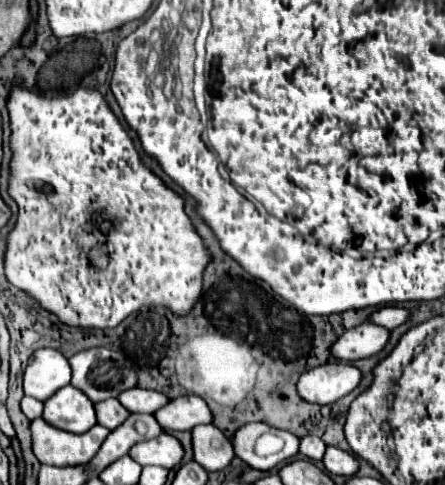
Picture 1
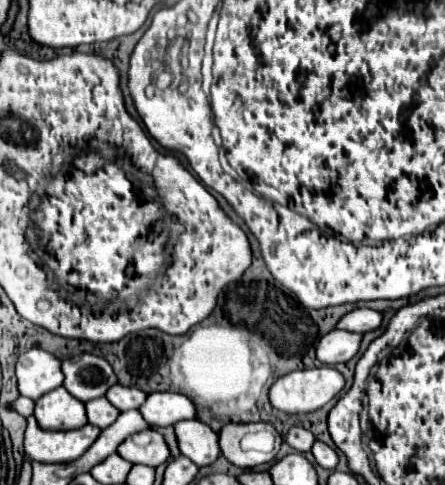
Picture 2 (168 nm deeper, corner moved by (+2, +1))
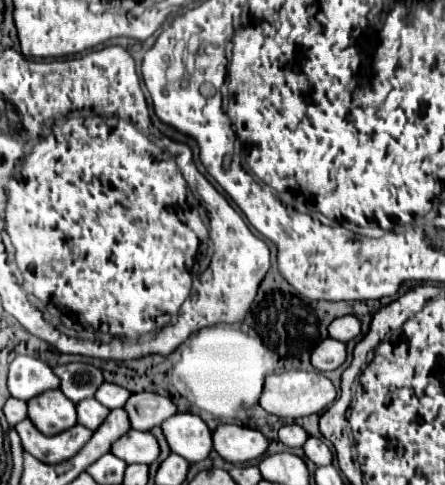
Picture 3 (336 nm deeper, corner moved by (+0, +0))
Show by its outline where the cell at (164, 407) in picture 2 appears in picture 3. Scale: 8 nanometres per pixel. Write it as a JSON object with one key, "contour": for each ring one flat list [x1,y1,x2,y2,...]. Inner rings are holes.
{"contour":[[134,393,124,405,130,425,138,431,150,431,154,425,160,425,164,419,176,413,176,405,156,393]]}

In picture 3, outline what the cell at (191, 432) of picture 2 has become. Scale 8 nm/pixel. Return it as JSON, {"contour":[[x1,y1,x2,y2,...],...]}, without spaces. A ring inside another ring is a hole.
{"contour":[[172,415,162,423,162,433,172,453,184,457,188,463,202,461,212,451,212,433,198,415]]}

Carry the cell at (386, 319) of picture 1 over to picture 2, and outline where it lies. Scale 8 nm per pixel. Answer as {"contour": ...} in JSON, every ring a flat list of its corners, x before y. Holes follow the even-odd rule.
{"contour":[[356,308,348,312,340,322,338,328,350,330,350,332,370,332,376,330,382,324,382,312,372,310,372,308]]}

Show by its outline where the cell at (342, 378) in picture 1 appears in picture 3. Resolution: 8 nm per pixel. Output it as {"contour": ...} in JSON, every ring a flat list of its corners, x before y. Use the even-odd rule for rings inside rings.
{"contour":[[284,371,266,377,264,391,260,397,260,407,268,413,282,417,282,419,298,419,312,413,320,413,336,399,336,389,322,373,308,373,308,371]]}

